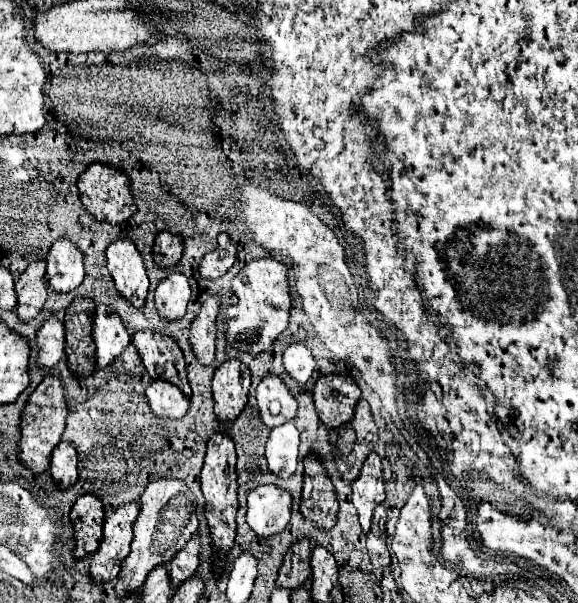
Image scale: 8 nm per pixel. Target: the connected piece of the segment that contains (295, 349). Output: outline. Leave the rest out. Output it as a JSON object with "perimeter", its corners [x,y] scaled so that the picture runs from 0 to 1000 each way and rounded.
{"perimeter":[[[503,569],[490,585],[490,609],[507,632],[528,638],[545,615],[545,595],[538,589],[538,579],[521,569]]]}

